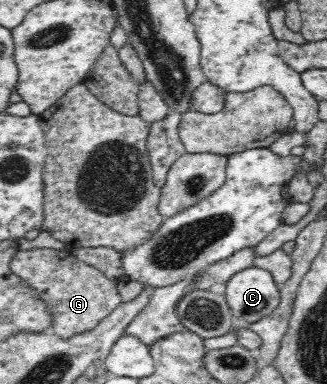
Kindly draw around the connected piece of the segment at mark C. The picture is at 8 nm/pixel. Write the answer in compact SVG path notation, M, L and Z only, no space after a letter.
M249 267L237 271L227 282L226 301L238 324L259 322L279 304L279 288L269 271Z

